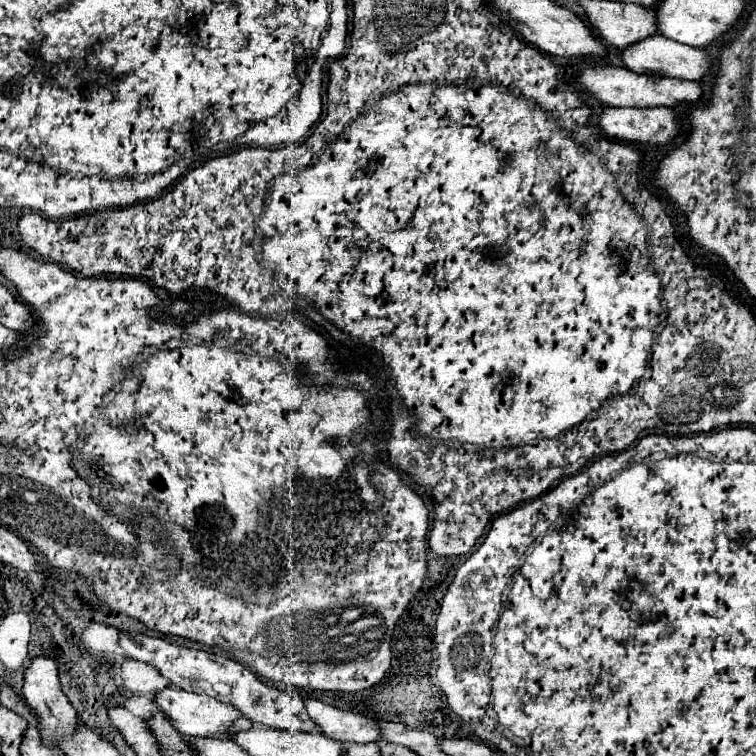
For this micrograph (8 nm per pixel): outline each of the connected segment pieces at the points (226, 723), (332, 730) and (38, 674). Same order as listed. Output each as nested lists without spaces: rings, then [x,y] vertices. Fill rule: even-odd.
[[[165,688],[157,692],[157,706],[169,716],[169,720],[179,728],[185,736],[197,736],[197,738],[219,738],[219,740],[231,740],[233,734],[245,732],[253,726],[249,718],[245,718],[235,706],[223,704],[215,698],[209,698],[205,694],[193,694],[185,690]]]
[[[307,698],[305,706],[313,722],[317,722],[323,734],[333,740],[355,744],[381,742],[381,730],[377,726],[377,720],[373,718],[365,718],[355,712],[345,712],[313,698]]]
[[[37,656],[37,658],[33,658],[31,664],[23,672],[23,688],[21,690],[23,690],[23,696],[25,696],[27,704],[33,708],[33,712],[39,718],[37,728],[41,730],[45,744],[49,748],[53,748],[53,750],[59,750],[57,748],[59,746],[57,738],[65,736],[65,734],[73,734],[77,712],[75,712],[75,708],[71,706],[71,702],[67,700],[67,696],[61,690],[57,662],[53,658],[49,658],[49,656]]]

